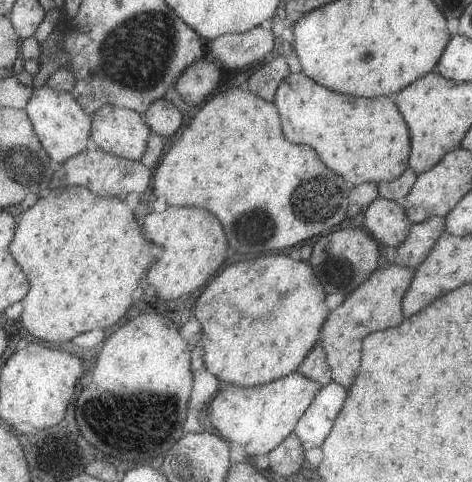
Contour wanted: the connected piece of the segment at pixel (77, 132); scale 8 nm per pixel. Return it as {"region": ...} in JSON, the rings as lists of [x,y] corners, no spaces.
{"region":[[[50,85],[33,86],[32,98],[25,109],[32,119],[44,148],[59,166],[69,158],[75,157],[92,147],[93,118],[87,110],[84,110],[73,93],[56,90]]]}

